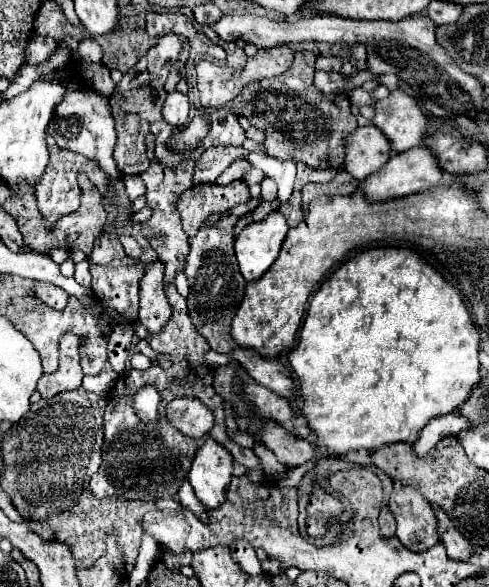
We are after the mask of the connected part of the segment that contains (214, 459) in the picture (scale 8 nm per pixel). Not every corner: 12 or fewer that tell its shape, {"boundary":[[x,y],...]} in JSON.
{"boundary":[[207,438],[189,470],[205,508],[219,508],[233,456]]}

